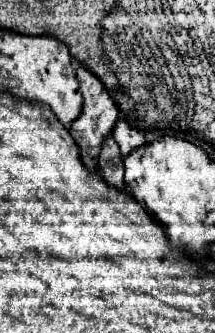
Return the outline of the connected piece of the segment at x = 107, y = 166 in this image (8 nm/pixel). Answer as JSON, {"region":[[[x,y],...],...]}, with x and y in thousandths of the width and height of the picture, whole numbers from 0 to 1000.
{"region":[[[488,411],[479,435],[470,435],[470,465],[460,465],[460,502],[470,502],[470,526],[479,538],[526,556],[572,568],[572,465],[544,441],[544,429],[526,423],[526,411]]]}

